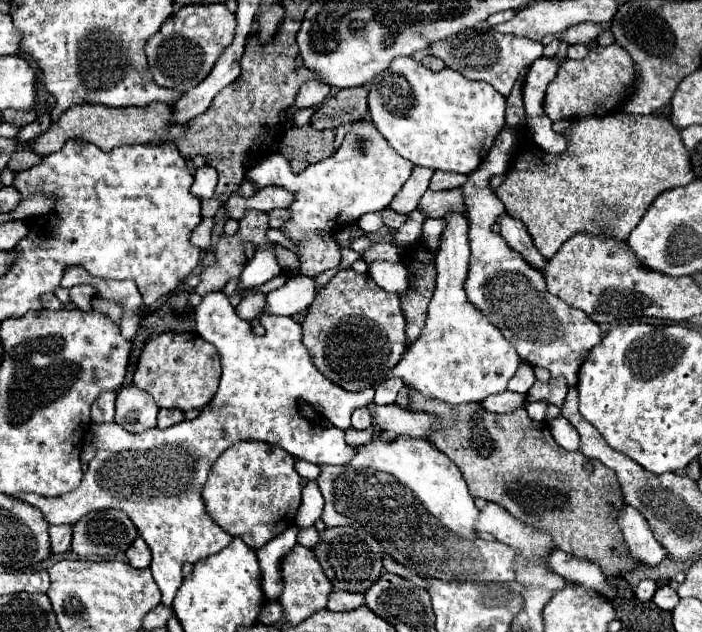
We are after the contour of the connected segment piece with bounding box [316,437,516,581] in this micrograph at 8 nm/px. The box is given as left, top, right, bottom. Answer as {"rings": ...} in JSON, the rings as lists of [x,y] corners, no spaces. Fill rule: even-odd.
{"rings":[[[398,437],[394,441],[382,441],[382,439],[372,439],[370,443],[362,445],[362,447],[356,447],[356,455],[350,463],[346,465],[322,465],[320,467],[320,477],[316,479],[318,481],[318,487],[324,495],[324,513],[322,513],[322,521],[326,523],[326,527],[338,527],[338,525],[348,525],[348,527],[354,527],[354,529],[362,529],[364,533],[372,535],[374,539],[378,539],[378,543],[382,545],[382,549],[394,557],[398,563],[410,567],[414,573],[418,573],[420,577],[436,577],[436,579],[462,579],[462,581],[512,581],[514,579],[514,557],[516,557],[516,551],[512,547],[504,547],[504,543],[498,543],[498,541],[482,541],[476,537],[476,531],[474,531],[474,521],[478,517],[478,509],[474,505],[474,499],[470,497],[468,489],[466,489],[466,481],[462,479],[462,473],[460,469],[442,453],[438,451],[432,443],[428,443],[426,439],[412,439],[412,437]]]}

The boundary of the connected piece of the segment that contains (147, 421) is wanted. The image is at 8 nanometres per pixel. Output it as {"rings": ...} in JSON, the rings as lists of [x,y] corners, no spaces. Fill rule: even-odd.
{"rings":[[[134,383],[122,385],[116,393],[116,423],[126,431],[142,433],[156,427],[158,409],[154,397],[146,395],[140,387],[134,387]]]}

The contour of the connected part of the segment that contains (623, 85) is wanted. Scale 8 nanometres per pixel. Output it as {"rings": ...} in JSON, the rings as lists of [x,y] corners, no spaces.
{"rings":[[[618,43],[608,47],[592,47],[582,61],[562,61],[554,83],[550,83],[544,99],[544,111],[552,121],[558,119],[584,119],[584,117],[606,117],[620,113],[628,101],[636,83],[636,69],[630,53]]]}

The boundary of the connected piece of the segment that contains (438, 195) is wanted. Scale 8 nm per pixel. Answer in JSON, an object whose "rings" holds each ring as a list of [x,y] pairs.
{"rings":[[[452,189],[452,191],[426,191],[418,203],[418,209],[428,217],[442,217],[450,211],[458,211],[458,213],[466,213],[466,207],[462,203],[462,195],[460,189]]]}

